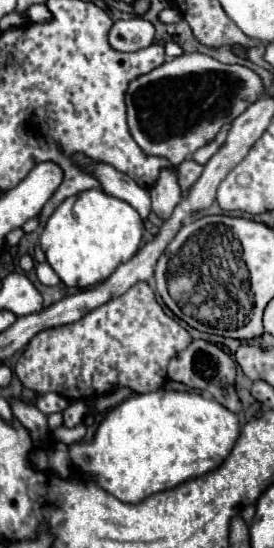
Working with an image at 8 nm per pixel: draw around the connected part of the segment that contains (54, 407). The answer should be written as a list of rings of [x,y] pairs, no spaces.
[[[49,392],[49,394],[39,394],[37,400],[35,400],[35,406],[37,406],[43,414],[49,416],[49,414],[53,414],[53,412],[65,410],[65,408],[69,406],[69,402],[67,402],[63,396]]]

